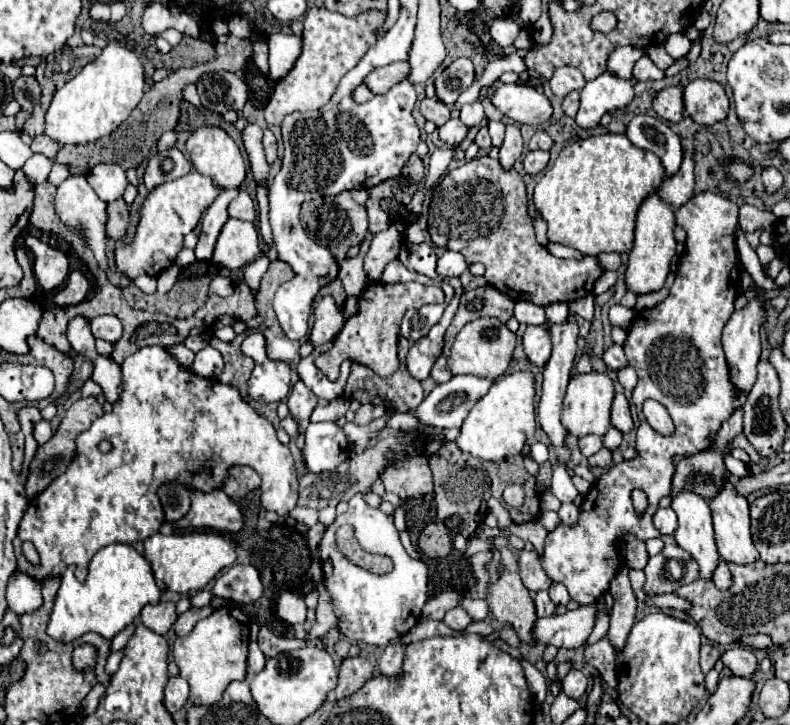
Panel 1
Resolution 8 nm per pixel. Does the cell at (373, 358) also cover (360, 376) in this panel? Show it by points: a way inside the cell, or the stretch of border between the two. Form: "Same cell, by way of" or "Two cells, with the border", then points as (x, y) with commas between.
Two cells, with the border (353, 363), (363, 364), (383, 378), (392, 376), (400, 368), (400, 359), (398, 358), (398, 342), (400, 337)

